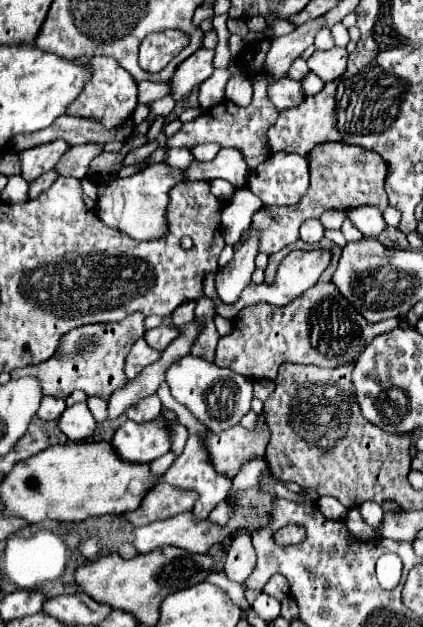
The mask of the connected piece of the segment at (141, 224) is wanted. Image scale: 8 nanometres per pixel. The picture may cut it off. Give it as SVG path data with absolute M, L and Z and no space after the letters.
M157 163L127 179L115 179L105 189L105 195L99 199L97 215L105 225L121 229L123 233L135 239L153 239L159 235L163 237L167 233L165 209L169 203L169 191L181 181L181 177L183 177L183 169Z

